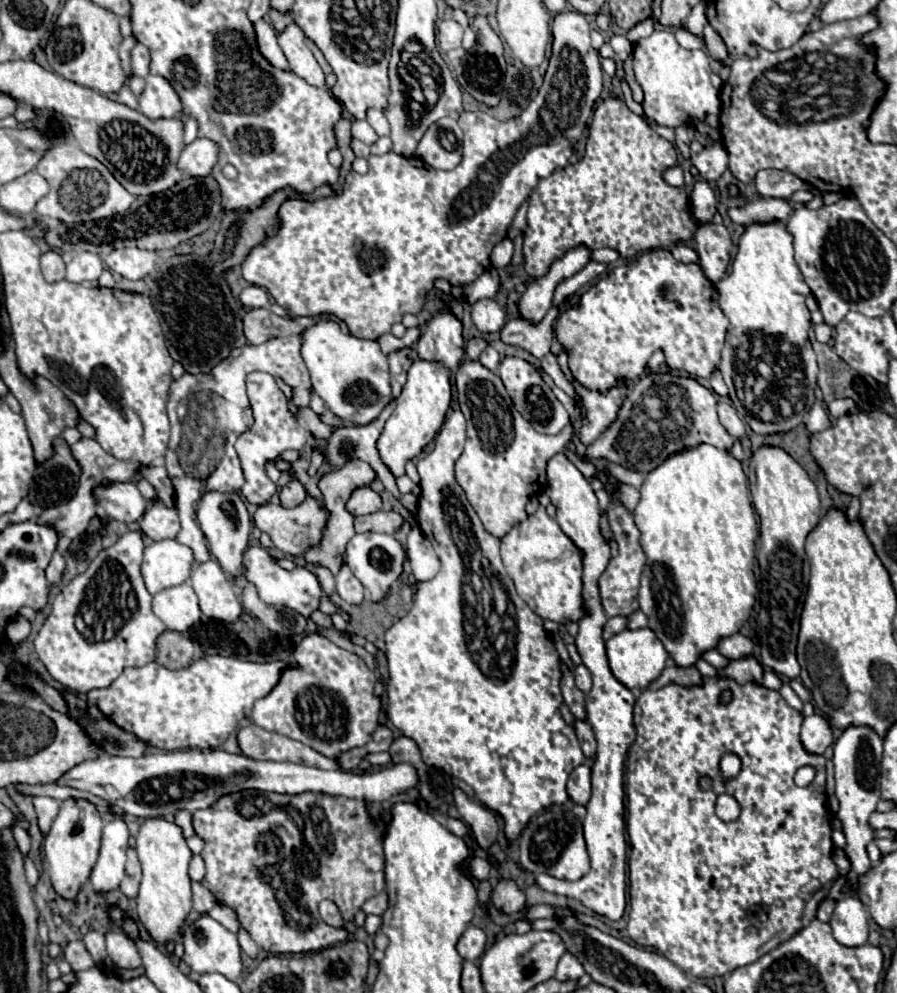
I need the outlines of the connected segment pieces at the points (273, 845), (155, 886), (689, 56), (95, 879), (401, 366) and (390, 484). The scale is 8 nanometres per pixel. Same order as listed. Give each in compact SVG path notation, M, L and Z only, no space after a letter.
M237 792L237 796L223 796L221 800L217 800L217 804L213 804L213 808L201 810L193 814L193 826L195 826L195 834L199 838L203 838L205 848L201 852L205 866L207 866L207 874L203 878L203 886L209 888L213 892L213 896L217 898L219 904L225 904L229 908L235 910L235 914L239 916L241 926L249 932L249 936L267 952L273 954L297 954L297 952L309 952L309 950L321 950L339 942L345 942L349 938L349 932L345 928L333 928L329 924L323 922L323 918L319 916L319 902L329 898L333 900L345 922L353 920L353 916L361 910L361 904L367 898L377 896L383 888L385 888L385 874L383 874L383 852L381 852L381 830L371 822L369 812L365 808L365 802L361 800L349 800L343 796L321 796L315 792L303 792L301 796L277 796L275 792Z
M165 818L145 820L137 834L135 848L143 866L143 880L137 896L139 922L147 928L155 942L165 944L179 934L179 928L191 910L191 878L187 868L193 854L183 838L183 830Z
M655 30L633 46L633 70L643 88L643 110L649 122L675 128L679 124L695 124L707 114L719 114L719 90L709 80L709 60L703 50L685 50L677 44L669 30Z
M121 818L107 822L103 828L99 860L91 872L91 884L97 892L109 892L125 876L125 850L129 846L129 828Z
M409 350L393 352L387 358L389 358L389 370L391 370L391 388L393 388L393 396L391 398L397 398L399 392L401 392L401 388L403 388L403 384L405 384L407 368L411 364Z
M389 404L381 412L381 416L377 420L373 420L371 424L367 424L367 426L339 426L339 428L335 428L333 434L327 438L325 458L331 462L333 468L343 468L345 462L349 462L351 458L371 462L371 466L377 472L383 486L395 498L399 498L401 494L395 486L395 476L383 464L383 460L379 456L379 450L377 450L377 440L383 432L383 424L391 416L391 412L393 412L393 404Z

